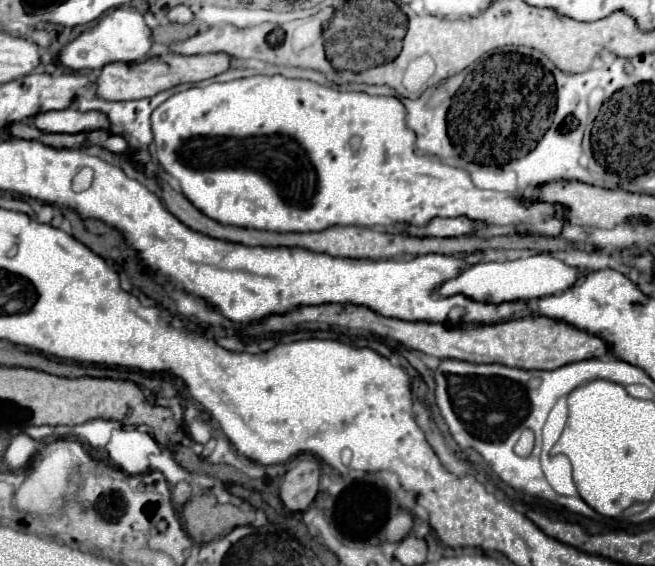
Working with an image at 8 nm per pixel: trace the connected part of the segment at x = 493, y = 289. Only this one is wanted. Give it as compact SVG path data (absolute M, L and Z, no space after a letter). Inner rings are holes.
M534 254L528 258L518 260L506 260L506 262L478 262L474 266L468 266L458 274L456 278L446 280L438 294L448 298L462 294L476 302L490 302L490 304L504 304L504 302L518 302L518 300L534 300L534 298L546 298L554 296L558 292L564 292L566 288L572 288L580 276L580 270L576 266L568 266L562 260L554 258L552 254Z

